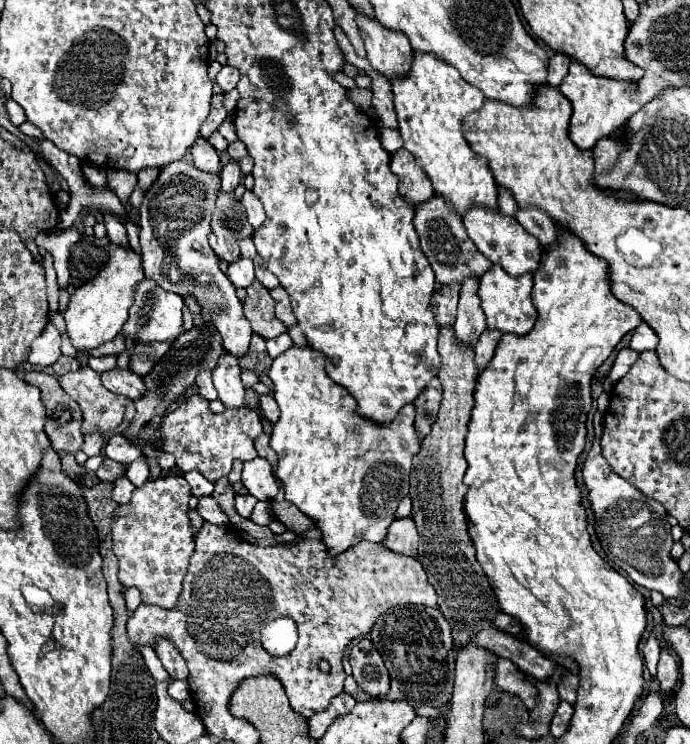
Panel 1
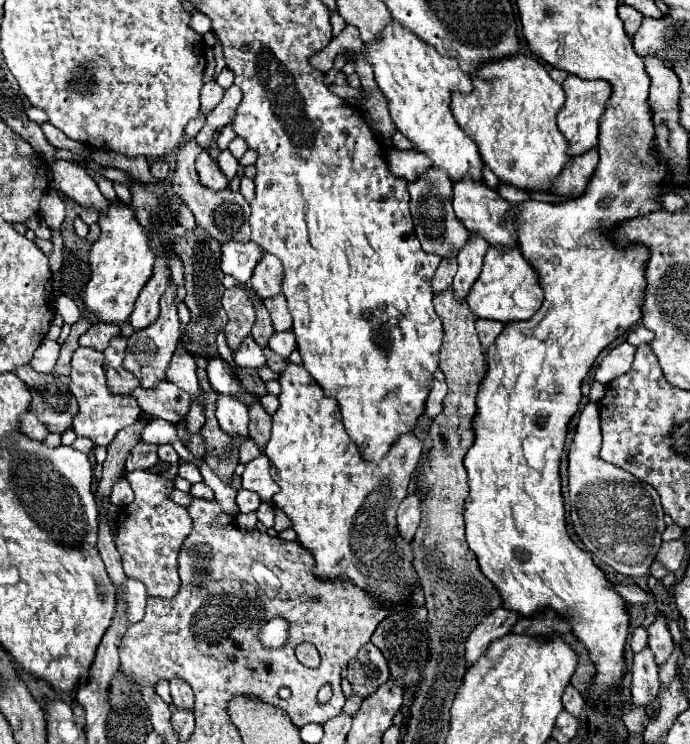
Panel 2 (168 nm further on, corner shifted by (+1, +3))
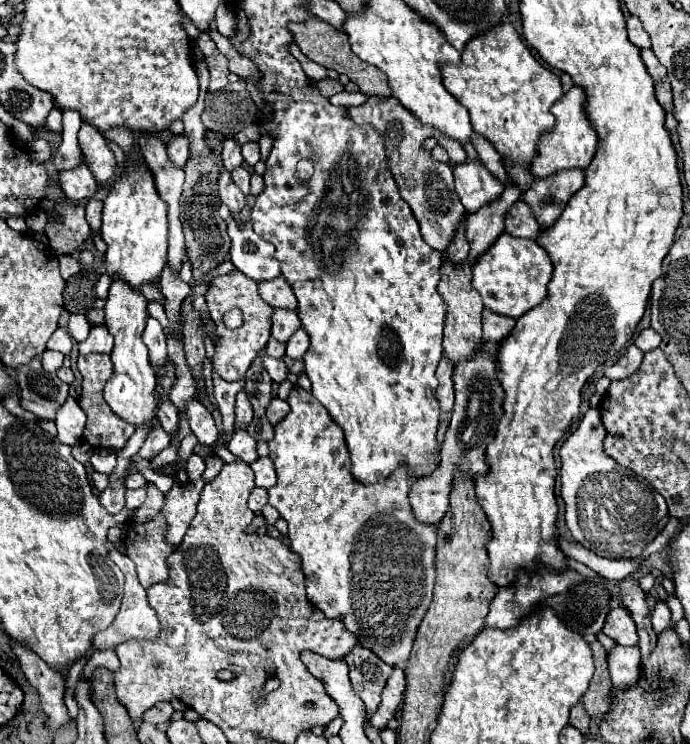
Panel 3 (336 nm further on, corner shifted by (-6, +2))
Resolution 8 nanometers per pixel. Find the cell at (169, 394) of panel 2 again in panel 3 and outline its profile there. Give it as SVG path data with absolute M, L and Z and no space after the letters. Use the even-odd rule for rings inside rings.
M195 397L187 401L185 417L191 425L191 431L197 435L199 443L213 445L217 441L217 427L215 427L215 421L213 421L211 413Z

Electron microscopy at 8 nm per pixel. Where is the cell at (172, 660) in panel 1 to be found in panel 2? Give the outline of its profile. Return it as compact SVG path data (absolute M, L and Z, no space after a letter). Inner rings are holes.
M172 680L170 682L174 706L178 710L194 710L194 692L184 680Z

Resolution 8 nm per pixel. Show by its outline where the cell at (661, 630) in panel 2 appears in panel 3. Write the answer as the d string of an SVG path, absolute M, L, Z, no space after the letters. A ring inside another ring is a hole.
M659 601L655 605L655 611L651 615L651 623L653 623L655 633L663 633L665 629L671 627L671 611L669 611L669 607L663 601Z

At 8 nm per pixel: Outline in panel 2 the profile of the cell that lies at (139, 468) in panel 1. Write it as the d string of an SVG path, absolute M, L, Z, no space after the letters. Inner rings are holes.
M138 442L128 460L126 460L126 470L132 472L132 470L148 470L152 468L156 462L158 462L158 454L156 454L156 444L146 444L146 442Z

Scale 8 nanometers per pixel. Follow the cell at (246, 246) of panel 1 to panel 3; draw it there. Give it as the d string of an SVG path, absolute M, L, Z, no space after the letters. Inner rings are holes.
M279 275L275 279L269 279L269 281L261 281L259 283L259 295L271 307L297 309L295 293L291 291L291 285L287 283L287 279L283 275Z

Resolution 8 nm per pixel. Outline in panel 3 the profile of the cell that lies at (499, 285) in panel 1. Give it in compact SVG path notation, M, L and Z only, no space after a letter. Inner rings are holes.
M501 233L495 245L479 259L473 269L473 289L483 297L483 305L503 317L521 317L537 307L547 297L547 283L551 281L553 265L543 247L535 241L515 239Z

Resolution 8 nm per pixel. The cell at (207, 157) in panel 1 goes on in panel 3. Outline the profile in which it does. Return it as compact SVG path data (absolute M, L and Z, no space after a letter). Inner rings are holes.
M221 169L217 185L219 185L219 199L221 199L221 203L225 203L231 209L231 213L239 213L243 209L243 205L245 205L245 195L233 183L233 177L231 177L231 173L227 169Z

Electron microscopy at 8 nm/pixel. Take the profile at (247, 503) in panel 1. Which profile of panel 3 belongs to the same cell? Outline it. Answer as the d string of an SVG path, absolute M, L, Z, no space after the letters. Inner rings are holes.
M255 487L253 491L251 491L251 497L249 497L249 501L247 501L247 505L249 505L249 509L251 511L261 511L261 507L267 503L267 489L259 489L259 487Z

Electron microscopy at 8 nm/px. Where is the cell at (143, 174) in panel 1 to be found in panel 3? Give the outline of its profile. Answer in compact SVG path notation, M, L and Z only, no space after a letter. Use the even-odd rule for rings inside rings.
M183 135L173 137L173 139L167 143L167 155L169 155L169 159L171 159L173 165L185 167L187 159L189 159L189 145L187 145L187 139L185 139Z

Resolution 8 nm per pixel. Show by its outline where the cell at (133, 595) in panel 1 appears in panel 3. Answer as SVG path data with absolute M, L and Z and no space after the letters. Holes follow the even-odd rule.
M113 549L109 553L111 561L115 561L115 565L125 573L125 595L123 595L123 603L121 603L121 611L119 615L115 617L115 621L109 625L109 629L105 629L103 633L97 633L95 635L95 649L109 649L109 647L117 647L119 643L123 641L129 641L129 639L151 639L155 637L155 633L159 633L159 619L157 619L157 613L155 609L151 609L149 601L147 601L147 593L143 589L143 585L139 583L137 579L137 571L135 571L135 563L123 555L121 551Z

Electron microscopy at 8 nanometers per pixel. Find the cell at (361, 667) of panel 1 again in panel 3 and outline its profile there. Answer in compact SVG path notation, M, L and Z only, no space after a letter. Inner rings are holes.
M357 645L349 657L345 657L349 665L349 677L353 691L361 697L367 707L367 715L375 713L381 703L381 691L387 679L393 673L393 667L381 661L371 649Z

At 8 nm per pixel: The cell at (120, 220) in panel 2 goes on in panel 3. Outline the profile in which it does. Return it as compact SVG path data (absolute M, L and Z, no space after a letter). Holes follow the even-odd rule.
M145 165L127 169L123 177L113 183L103 207L101 237L107 243L105 267L109 277L121 279L137 293L159 281L167 265L167 205L159 197L153 175Z

